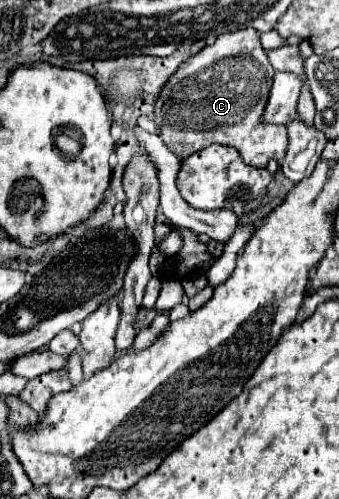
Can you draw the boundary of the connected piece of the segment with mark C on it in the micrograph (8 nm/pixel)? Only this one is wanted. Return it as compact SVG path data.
M241 28L217 36L213 44L185 60L163 86L161 98L155 102L161 140L179 158L211 144L223 144L237 148L249 166L267 166L271 158L279 162L287 148L287 132L283 126L261 124L273 74L257 30Z

